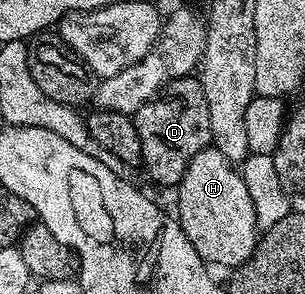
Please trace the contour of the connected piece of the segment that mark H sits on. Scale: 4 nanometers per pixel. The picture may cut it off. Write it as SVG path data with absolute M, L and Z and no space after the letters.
M214 144L197 152L197 156L189 160L189 168L185 168L185 176L179 181L177 193L177 221L185 236L189 236L189 244L197 248L204 262L212 267L234 268L249 260L261 233L257 212L254 211L254 201L249 196L249 189L246 188L240 171L225 160L221 152L217 152Z

